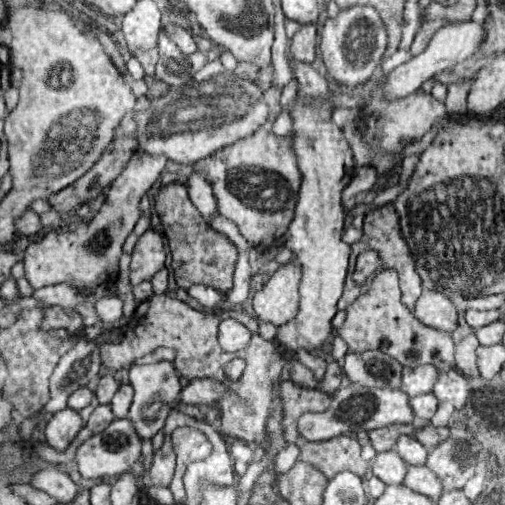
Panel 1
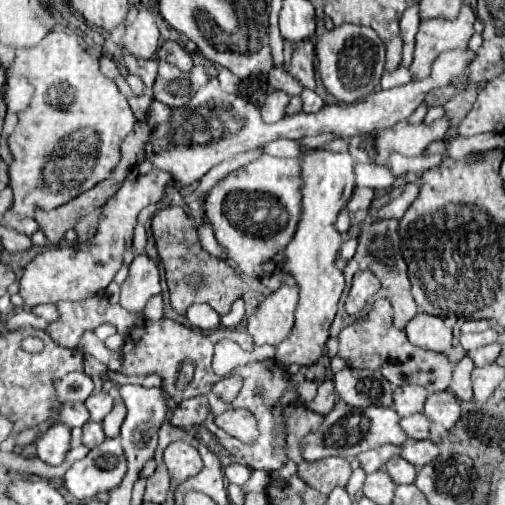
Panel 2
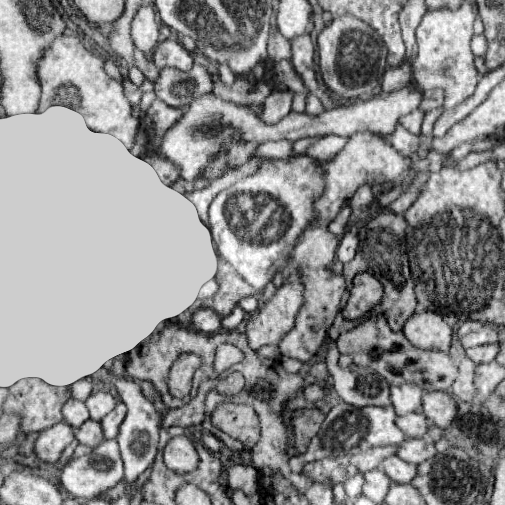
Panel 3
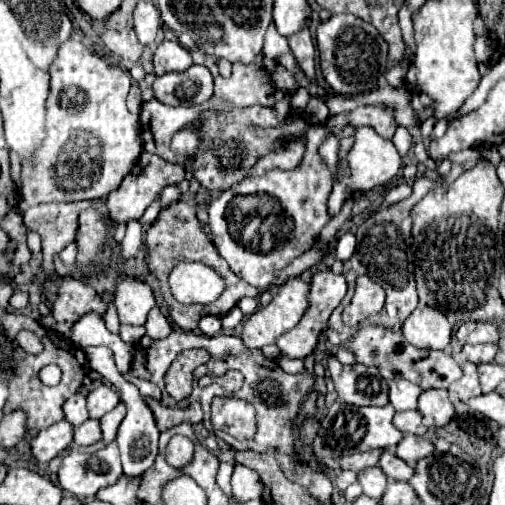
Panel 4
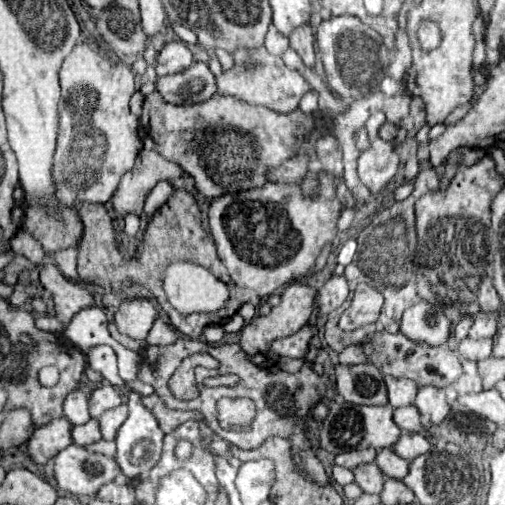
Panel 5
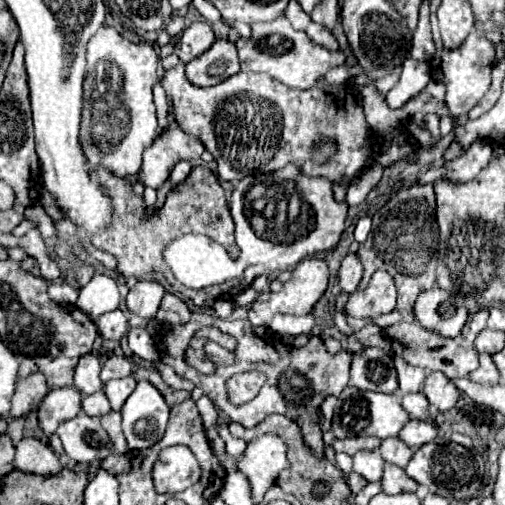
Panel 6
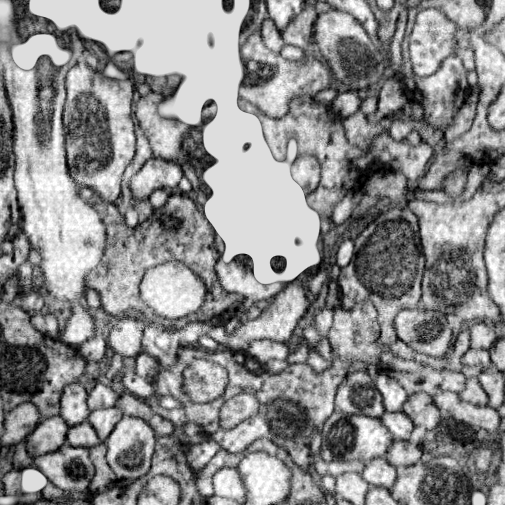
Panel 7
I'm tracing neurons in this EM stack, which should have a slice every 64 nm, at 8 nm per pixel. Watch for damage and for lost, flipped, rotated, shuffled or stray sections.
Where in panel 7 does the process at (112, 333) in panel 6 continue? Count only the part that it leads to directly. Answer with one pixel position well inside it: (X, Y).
(94, 350)

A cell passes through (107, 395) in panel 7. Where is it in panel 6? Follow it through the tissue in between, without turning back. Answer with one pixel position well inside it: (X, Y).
(116, 367)

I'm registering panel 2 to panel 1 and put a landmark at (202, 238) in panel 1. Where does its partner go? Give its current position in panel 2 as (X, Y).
(197, 257)

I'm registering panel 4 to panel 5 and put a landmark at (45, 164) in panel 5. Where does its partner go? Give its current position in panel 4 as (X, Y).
(41, 164)

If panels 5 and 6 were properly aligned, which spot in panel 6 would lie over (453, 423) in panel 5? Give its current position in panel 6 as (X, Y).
(463, 414)

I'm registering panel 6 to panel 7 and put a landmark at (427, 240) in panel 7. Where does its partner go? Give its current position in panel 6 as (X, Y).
(446, 218)

